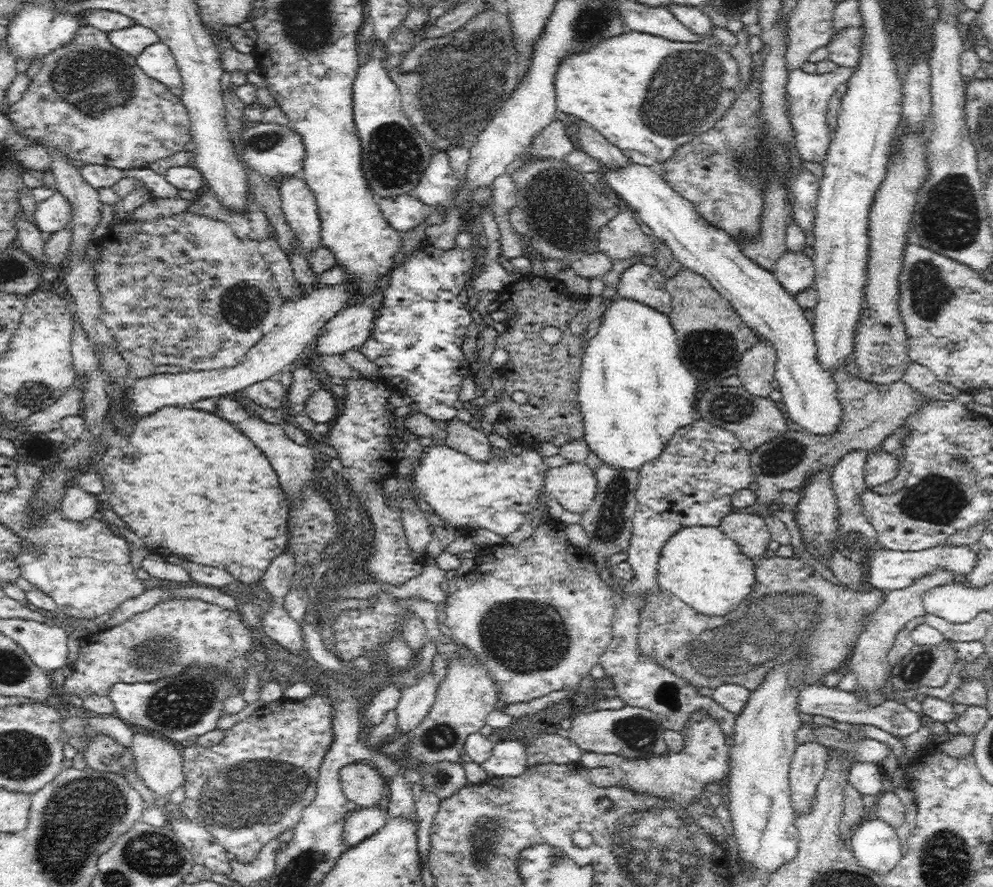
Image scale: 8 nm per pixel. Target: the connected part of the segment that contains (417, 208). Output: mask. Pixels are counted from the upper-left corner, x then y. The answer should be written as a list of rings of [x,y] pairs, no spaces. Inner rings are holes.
[[[413,193],[392,198],[376,199],[383,217],[400,232],[408,232],[419,226],[427,217],[428,209]]]

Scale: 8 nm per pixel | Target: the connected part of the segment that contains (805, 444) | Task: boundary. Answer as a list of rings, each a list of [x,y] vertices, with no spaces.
[[[842,367],[833,372],[833,377],[837,384],[836,393],[842,405],[842,420],[840,420],[838,430],[834,434],[817,436],[805,430],[786,429],[785,433],[779,434],[750,452],[754,482],[757,482],[757,488],[754,490],[756,502],[752,506],[744,507],[743,513],[758,513],[766,518],[772,514],[768,511],[768,507],[780,501],[782,490],[806,484],[808,478],[812,477],[812,472],[833,468],[848,452],[872,451],[881,448],[884,439],[894,434],[909,416],[920,410],[923,405],[923,394],[901,379],[890,384],[866,382],[848,373]]]

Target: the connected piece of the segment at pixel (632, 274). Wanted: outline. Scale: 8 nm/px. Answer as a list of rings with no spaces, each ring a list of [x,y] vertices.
[[[639,261],[620,274],[617,284],[618,296],[629,298],[632,302],[641,302],[668,315],[671,296],[666,290],[666,280],[656,267]]]

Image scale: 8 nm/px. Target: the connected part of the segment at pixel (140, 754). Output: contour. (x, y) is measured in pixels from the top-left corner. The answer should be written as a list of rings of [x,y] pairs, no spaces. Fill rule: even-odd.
[[[151,731],[134,733],[129,746],[133,754],[133,768],[144,784],[162,802],[184,783],[183,758],[173,741]]]

